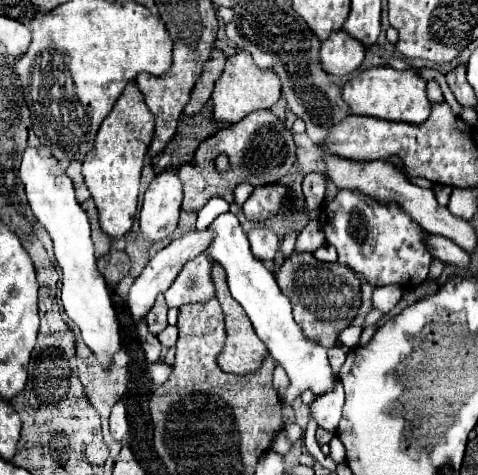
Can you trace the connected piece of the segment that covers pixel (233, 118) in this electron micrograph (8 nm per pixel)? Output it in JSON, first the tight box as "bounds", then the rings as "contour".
{"bounds":[212,52,280,124],"contour":[[[236,52],[228,56],[226,68],[214,86],[214,92],[212,92],[214,118],[234,124],[254,110],[270,108],[278,98],[280,98],[280,78],[276,76],[276,72],[272,72],[272,68],[268,70],[258,68],[248,52]]]}

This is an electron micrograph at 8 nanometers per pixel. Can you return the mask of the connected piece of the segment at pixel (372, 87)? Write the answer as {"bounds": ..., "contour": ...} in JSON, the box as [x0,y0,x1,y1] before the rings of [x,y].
{"bounds":[342,66,430,124],"contour":[[[374,66],[358,76],[354,76],[350,82],[346,82],[342,90],[342,100],[350,106],[352,114],[360,116],[374,116],[380,120],[390,122],[408,122],[408,124],[424,124],[430,116],[430,100],[426,96],[426,80],[414,72],[398,72],[386,66]]]}

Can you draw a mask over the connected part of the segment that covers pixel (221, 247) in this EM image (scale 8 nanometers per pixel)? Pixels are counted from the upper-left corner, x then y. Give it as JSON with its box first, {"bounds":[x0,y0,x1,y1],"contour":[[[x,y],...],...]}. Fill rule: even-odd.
{"bounds":[206,212,338,404],"contour":[[[224,212],[208,228],[214,230],[214,242],[208,246],[206,254],[212,260],[218,260],[222,264],[222,268],[226,270],[230,294],[246,310],[258,338],[266,344],[270,356],[280,366],[284,366],[284,370],[290,378],[284,402],[292,404],[306,390],[312,390],[314,396],[332,392],[332,388],[338,384],[338,376],[334,376],[334,372],[332,372],[326,348],[316,344],[314,340],[306,338],[302,328],[294,322],[290,300],[280,292],[274,274],[268,272],[264,268],[264,264],[252,256],[246,232],[242,230],[238,218],[232,212]]]}

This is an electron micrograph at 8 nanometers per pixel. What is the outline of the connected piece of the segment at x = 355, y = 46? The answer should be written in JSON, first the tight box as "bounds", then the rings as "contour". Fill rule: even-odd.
{"bounds":[320,32,366,76],"contour":[[[332,32],[320,46],[320,64],[328,74],[346,76],[362,64],[364,52],[366,48],[346,32]]]}

